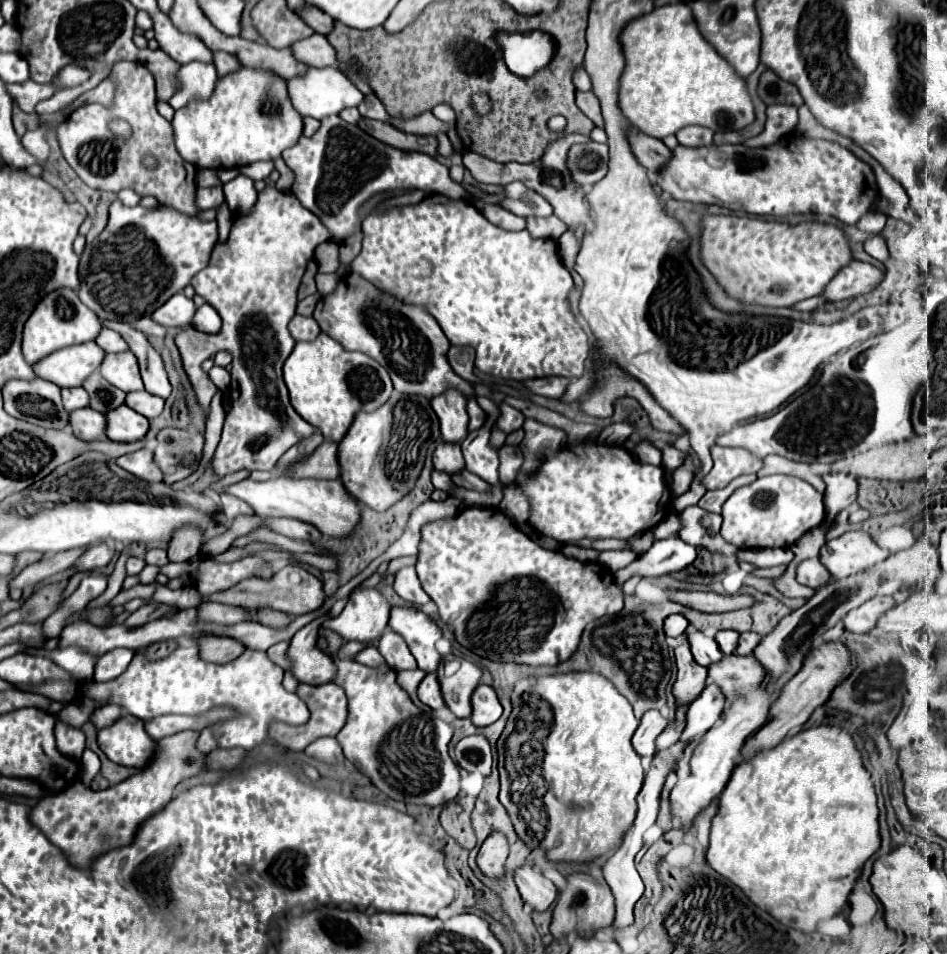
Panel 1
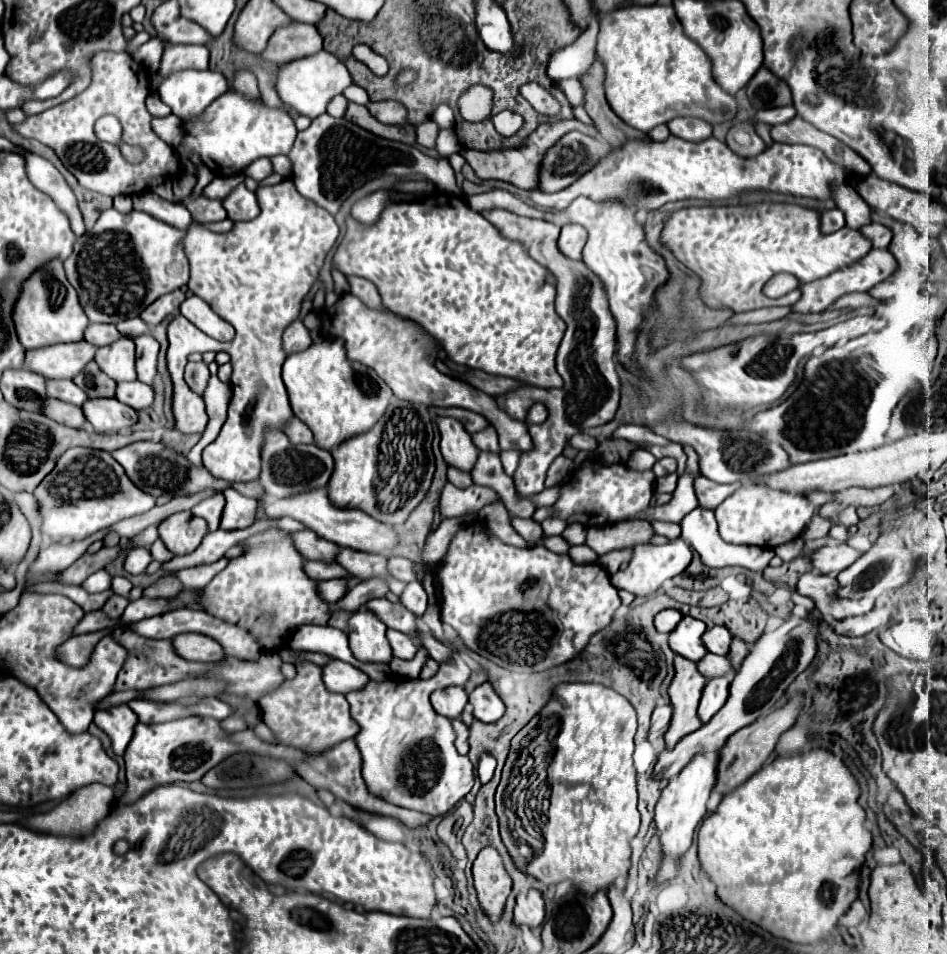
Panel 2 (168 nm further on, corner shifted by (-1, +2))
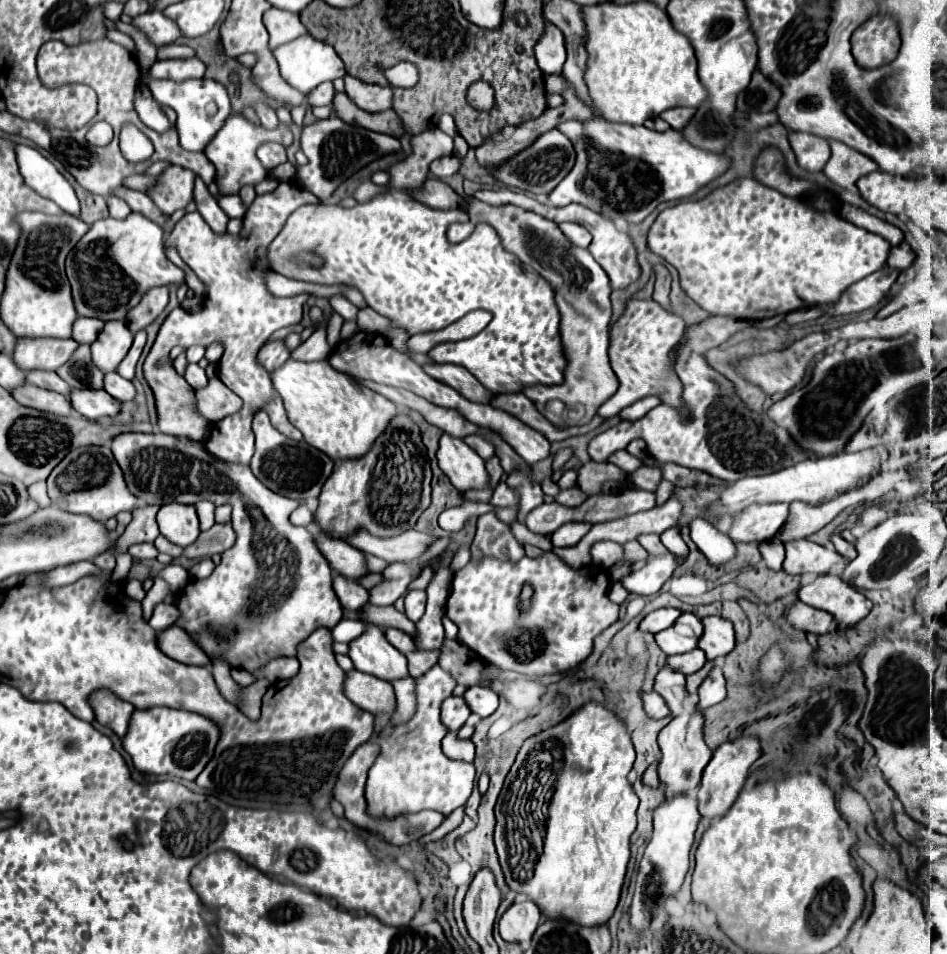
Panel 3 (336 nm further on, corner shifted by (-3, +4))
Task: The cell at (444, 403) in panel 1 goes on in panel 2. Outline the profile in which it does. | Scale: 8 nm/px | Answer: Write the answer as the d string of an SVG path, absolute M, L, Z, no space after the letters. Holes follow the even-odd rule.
M438 417L438 429L442 435L440 449L446 465L470 473L478 459L478 447L472 443L462 423L450 417Z

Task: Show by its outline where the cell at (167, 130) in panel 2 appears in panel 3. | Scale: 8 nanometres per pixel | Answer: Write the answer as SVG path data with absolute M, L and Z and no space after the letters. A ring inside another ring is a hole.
M140 85L136 91L136 111L142 123L146 123L150 129L158 131L158 133L166 133L170 131L174 125L168 121L168 117L162 113L162 107L154 101L150 89L146 85Z

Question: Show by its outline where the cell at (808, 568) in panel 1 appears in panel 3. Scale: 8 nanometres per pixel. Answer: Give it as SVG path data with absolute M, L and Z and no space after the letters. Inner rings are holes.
M820 575L812 583L802 585L798 599L810 607L832 613L842 629L852 627L872 609L872 601L844 583L838 575Z

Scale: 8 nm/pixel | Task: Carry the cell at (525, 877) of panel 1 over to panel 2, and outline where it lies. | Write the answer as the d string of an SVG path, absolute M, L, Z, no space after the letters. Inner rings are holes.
M530 889L526 895L516 897L514 917L512 923L518 927L538 927L544 921L544 899L542 893L536 889Z

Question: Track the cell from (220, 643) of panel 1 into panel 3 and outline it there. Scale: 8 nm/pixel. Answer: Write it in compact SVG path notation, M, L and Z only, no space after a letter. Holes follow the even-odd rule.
M182 627L166 629L160 635L160 647L164 649L168 657L180 663L186 663L186 665L208 665L210 663L208 653L196 641L192 641L192 637Z

